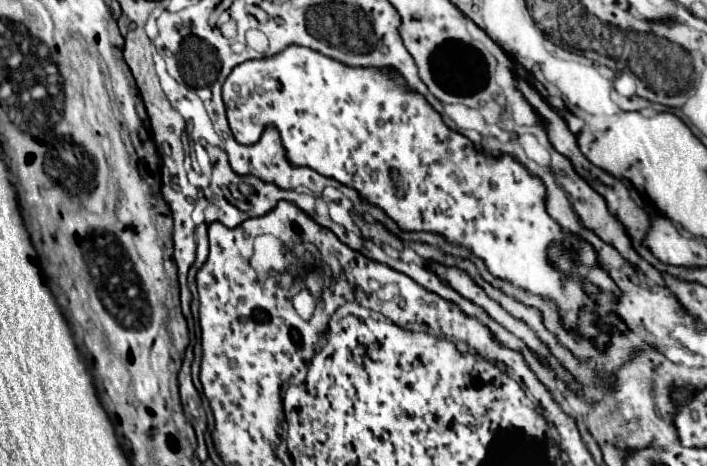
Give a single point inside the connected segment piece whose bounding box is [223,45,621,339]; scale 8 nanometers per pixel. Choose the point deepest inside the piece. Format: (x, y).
(356, 124)

